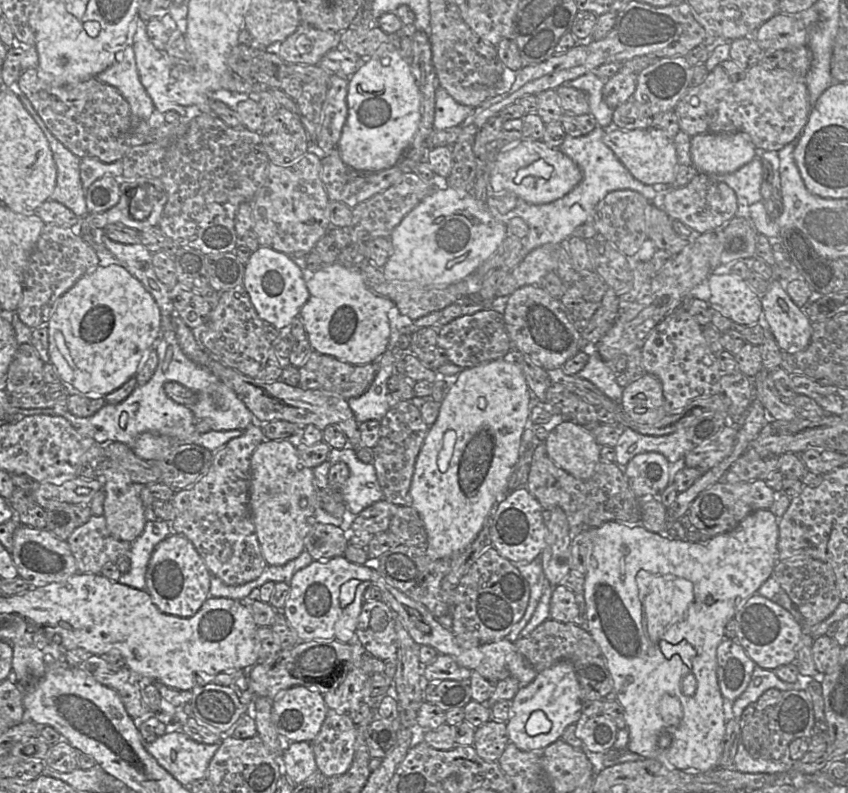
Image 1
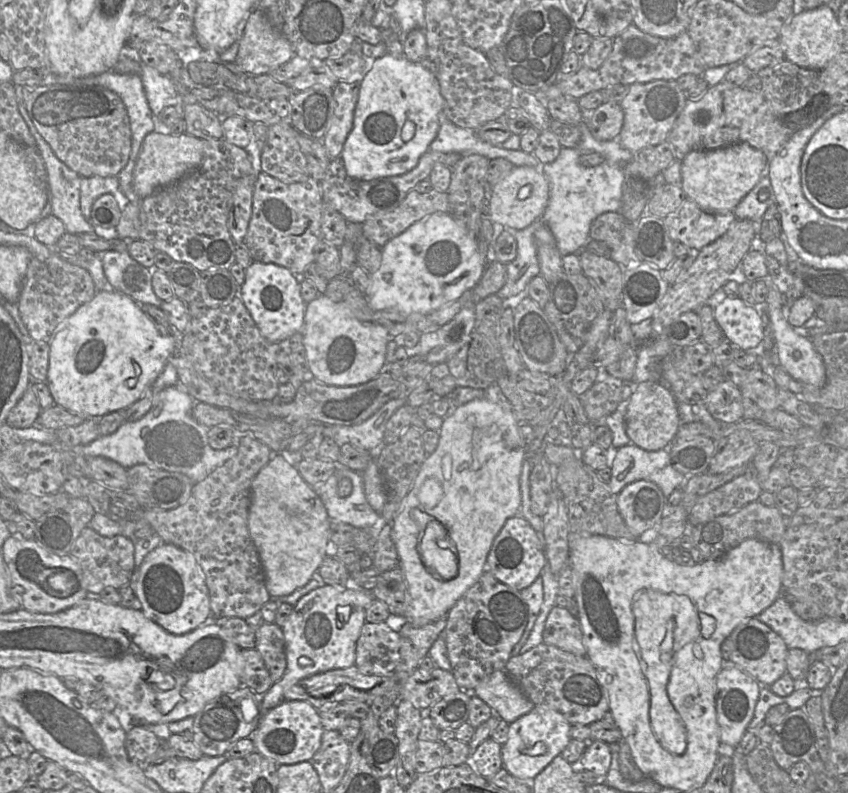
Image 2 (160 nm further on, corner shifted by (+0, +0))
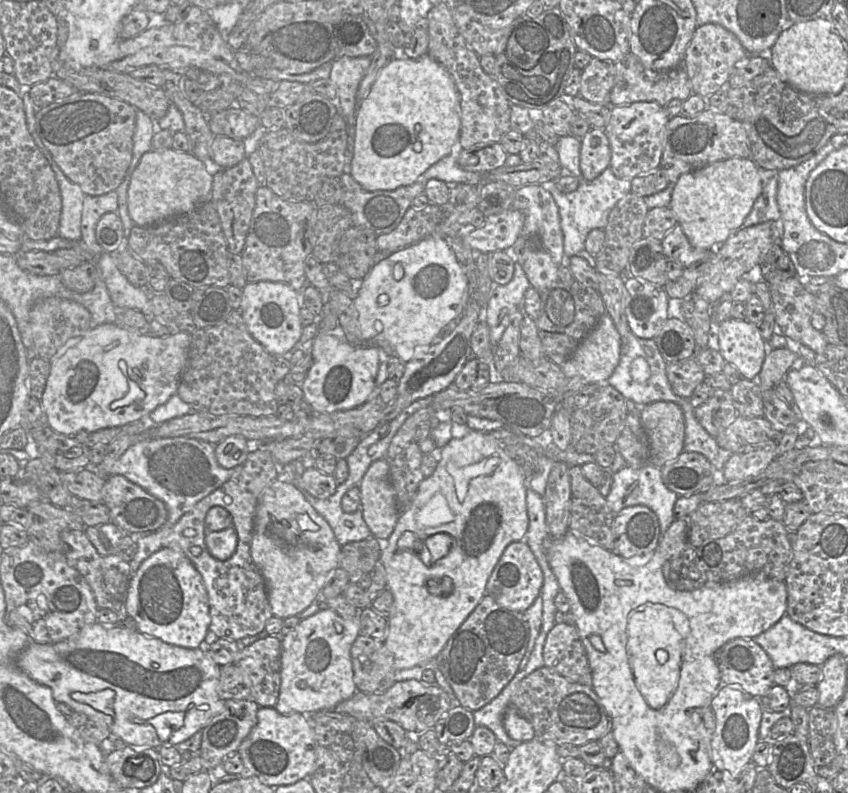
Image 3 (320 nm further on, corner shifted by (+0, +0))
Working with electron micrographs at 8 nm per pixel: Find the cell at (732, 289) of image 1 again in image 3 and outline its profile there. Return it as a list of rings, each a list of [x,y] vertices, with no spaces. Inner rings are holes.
[[[729,318],[719,324],[718,350],[741,377],[757,381],[765,356],[767,342],[761,336],[760,327],[745,320]]]

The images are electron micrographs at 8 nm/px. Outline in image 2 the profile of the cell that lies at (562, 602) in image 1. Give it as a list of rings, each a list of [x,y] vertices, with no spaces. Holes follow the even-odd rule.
[[[555,605],[546,620],[543,642],[578,656],[586,656],[580,621],[566,608]]]

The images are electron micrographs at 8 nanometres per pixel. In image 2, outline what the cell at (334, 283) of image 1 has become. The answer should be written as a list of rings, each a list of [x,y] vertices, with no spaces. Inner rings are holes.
[[[319,294],[306,304],[301,328],[309,372],[312,377],[332,386],[366,383],[379,375],[385,361],[388,331],[385,326],[359,320],[344,303]]]

